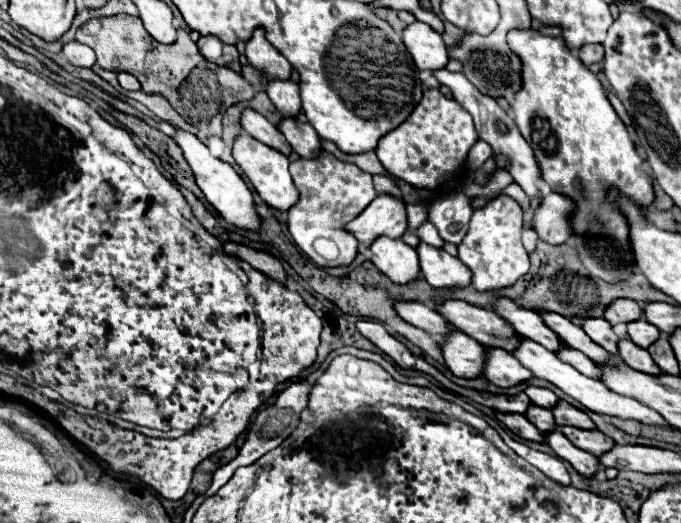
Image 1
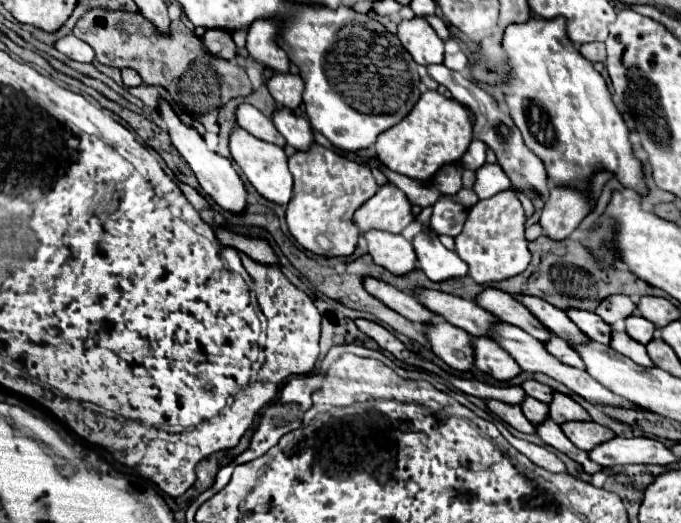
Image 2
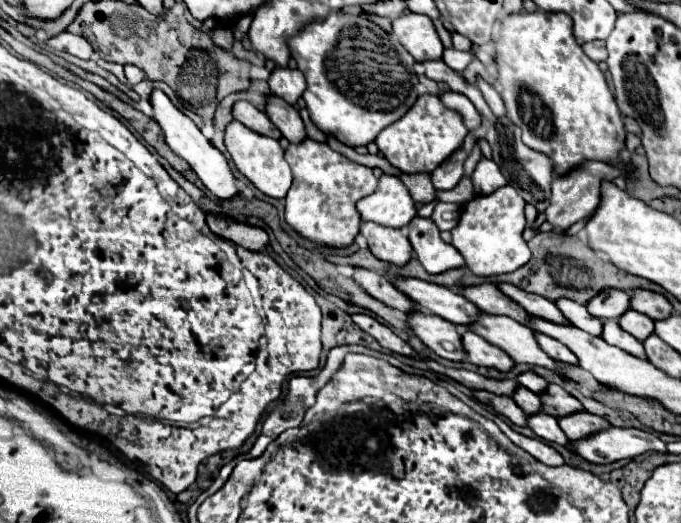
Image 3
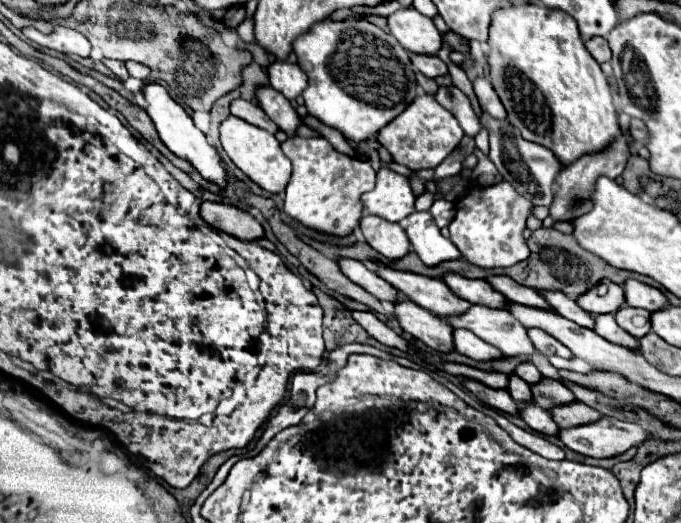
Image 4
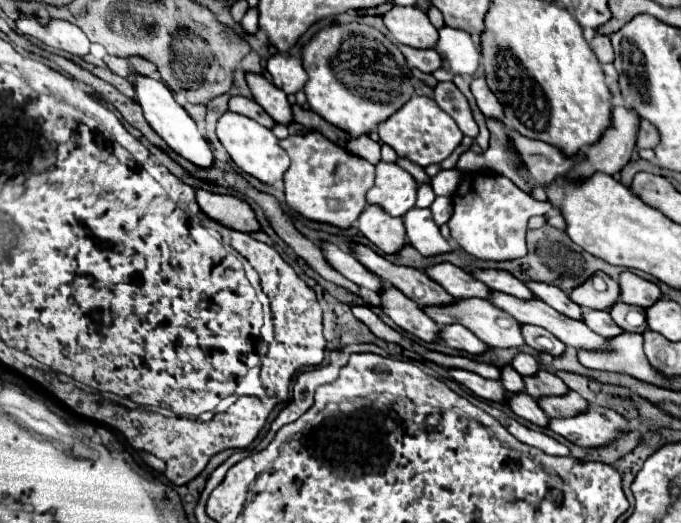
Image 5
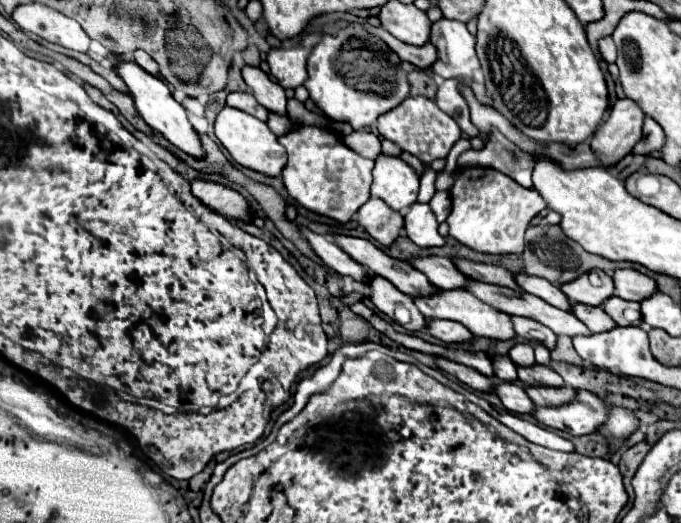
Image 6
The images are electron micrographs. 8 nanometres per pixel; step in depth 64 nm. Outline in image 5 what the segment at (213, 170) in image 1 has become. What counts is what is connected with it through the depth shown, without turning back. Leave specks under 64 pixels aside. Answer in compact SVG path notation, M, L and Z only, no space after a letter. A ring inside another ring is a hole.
M136 76L136 94L138 94L138 102L144 110L144 116L148 120L148 124L154 128L154 132L180 156L184 156L186 160L190 160L194 166L198 168L214 168L214 152L208 146L208 142L204 140L204 136L200 134L200 130L196 128L194 120L188 116L188 112L172 98L172 92L168 90L168 86L160 80L152 80L146 76Z

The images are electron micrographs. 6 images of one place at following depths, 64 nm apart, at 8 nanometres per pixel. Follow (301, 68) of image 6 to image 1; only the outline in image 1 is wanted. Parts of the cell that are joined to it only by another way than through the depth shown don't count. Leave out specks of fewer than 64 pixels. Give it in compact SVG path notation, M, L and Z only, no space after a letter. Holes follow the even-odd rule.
M270 80L268 96L284 118L296 118L300 114L300 88L296 82Z

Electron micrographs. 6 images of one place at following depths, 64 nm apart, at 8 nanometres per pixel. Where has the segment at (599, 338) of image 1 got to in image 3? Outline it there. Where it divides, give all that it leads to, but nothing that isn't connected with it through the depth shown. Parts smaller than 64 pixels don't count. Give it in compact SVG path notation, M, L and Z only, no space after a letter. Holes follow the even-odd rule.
M556 300L556 306L562 310L562 314L576 326L576 328L580 328L580 330L584 330L584 332L588 332L588 334L592 334L592 336L602 336L602 320L600 318L594 318L588 310L586 310L586 306L582 306L582 304L576 304L576 302L572 302L572 300Z

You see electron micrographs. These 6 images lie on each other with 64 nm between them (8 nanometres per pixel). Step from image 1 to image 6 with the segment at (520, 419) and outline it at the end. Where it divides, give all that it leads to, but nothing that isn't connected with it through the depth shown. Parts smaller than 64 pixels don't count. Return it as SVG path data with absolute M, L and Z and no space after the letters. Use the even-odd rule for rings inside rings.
M434 358L440 366L440 370L456 376L460 382L464 382L466 386L470 386L472 390L476 392L494 392L494 380L488 378L488 376L482 376L480 372L476 372L474 368L468 368L468 366L462 366L462 364L456 364L456 362L450 362L446 358Z

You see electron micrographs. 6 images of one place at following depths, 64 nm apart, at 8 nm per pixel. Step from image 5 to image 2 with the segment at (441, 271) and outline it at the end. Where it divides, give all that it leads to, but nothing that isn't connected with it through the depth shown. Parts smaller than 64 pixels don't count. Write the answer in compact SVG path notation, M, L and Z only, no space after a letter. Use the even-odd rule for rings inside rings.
M486 288L480 292L476 302L494 316L498 316L502 322L512 324L516 328L524 328L524 332L528 332L536 340L550 340L550 330L522 302L518 302L510 294L496 288Z

